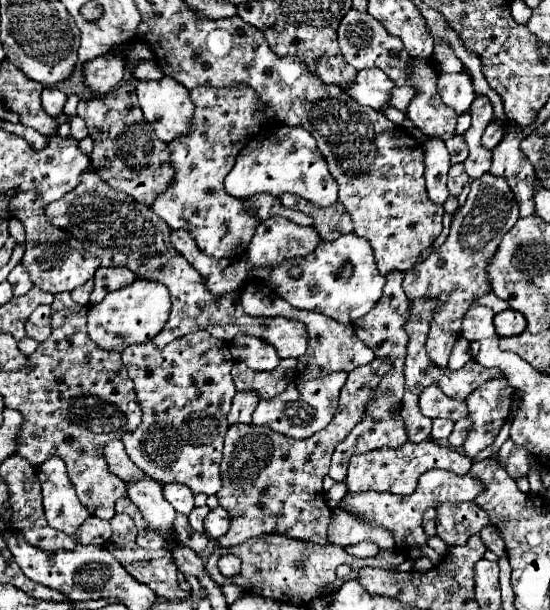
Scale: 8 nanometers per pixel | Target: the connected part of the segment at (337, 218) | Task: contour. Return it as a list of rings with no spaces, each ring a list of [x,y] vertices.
[[[284,194],[280,200],[284,206],[312,216],[314,228],[318,230],[322,240],[336,240],[354,230],[352,218],[350,214],[346,214],[346,208],[342,206],[342,202],[336,202],[334,206],[328,206],[328,208],[320,208],[320,206],[310,206],[310,202],[306,202],[304,198],[296,200],[296,196],[292,194]]]

